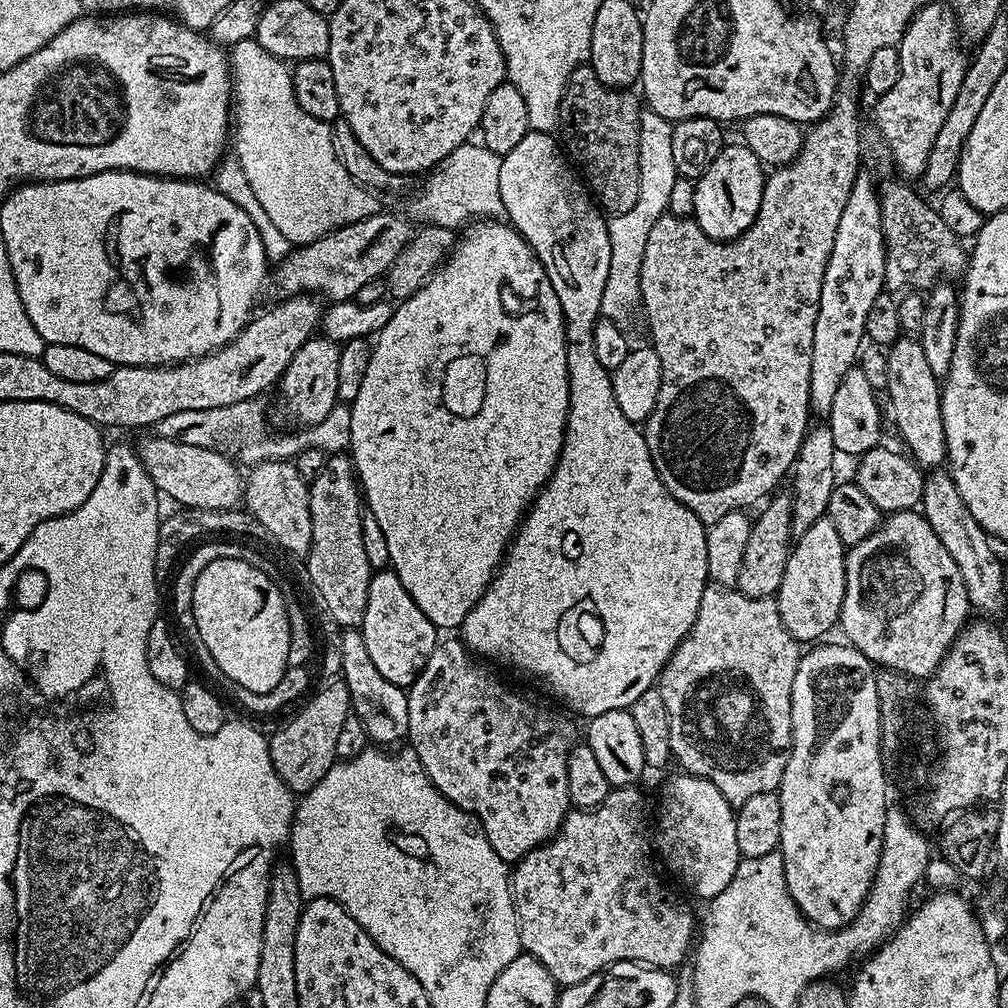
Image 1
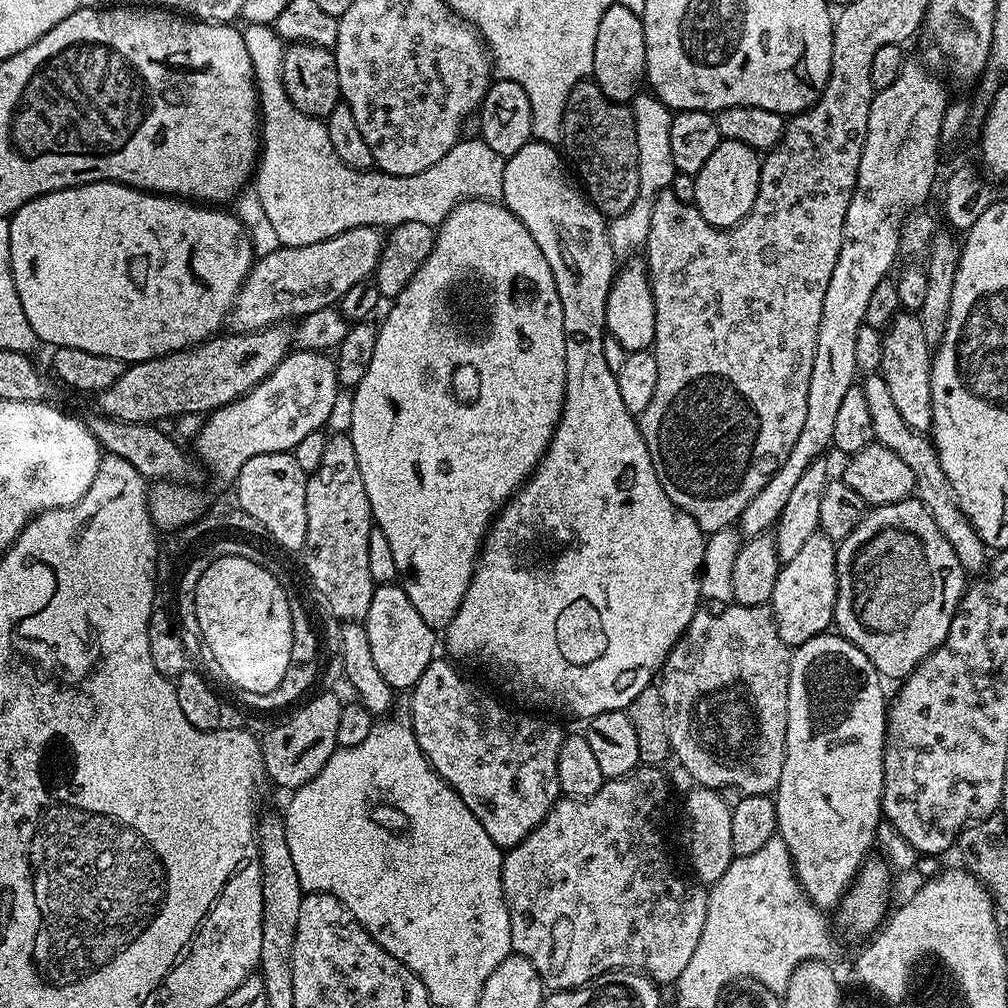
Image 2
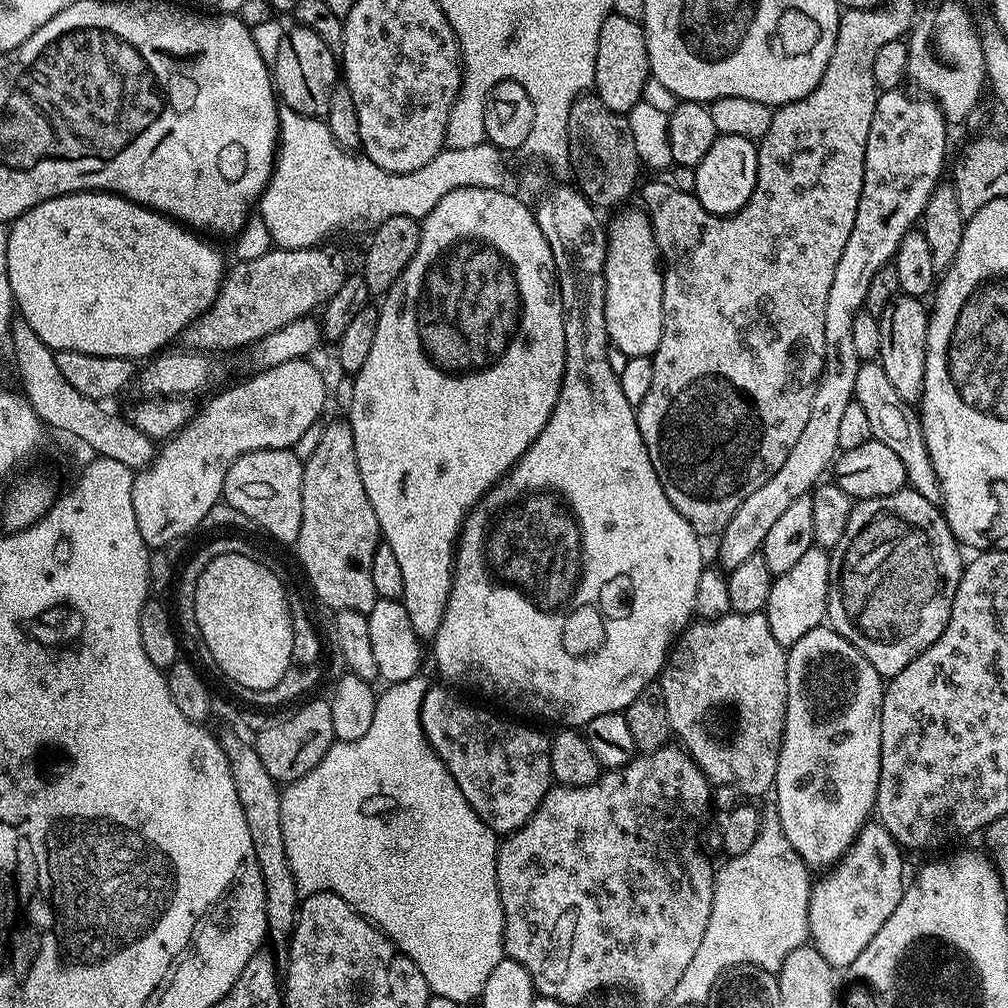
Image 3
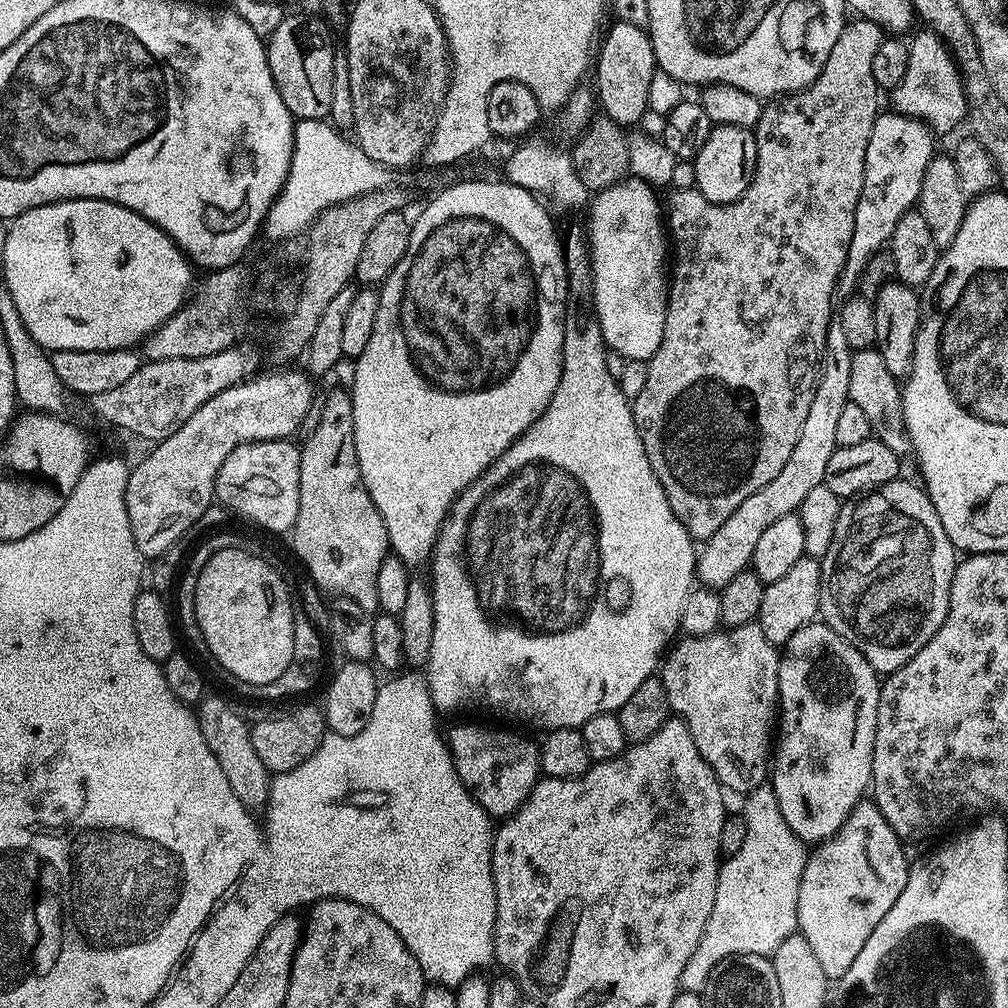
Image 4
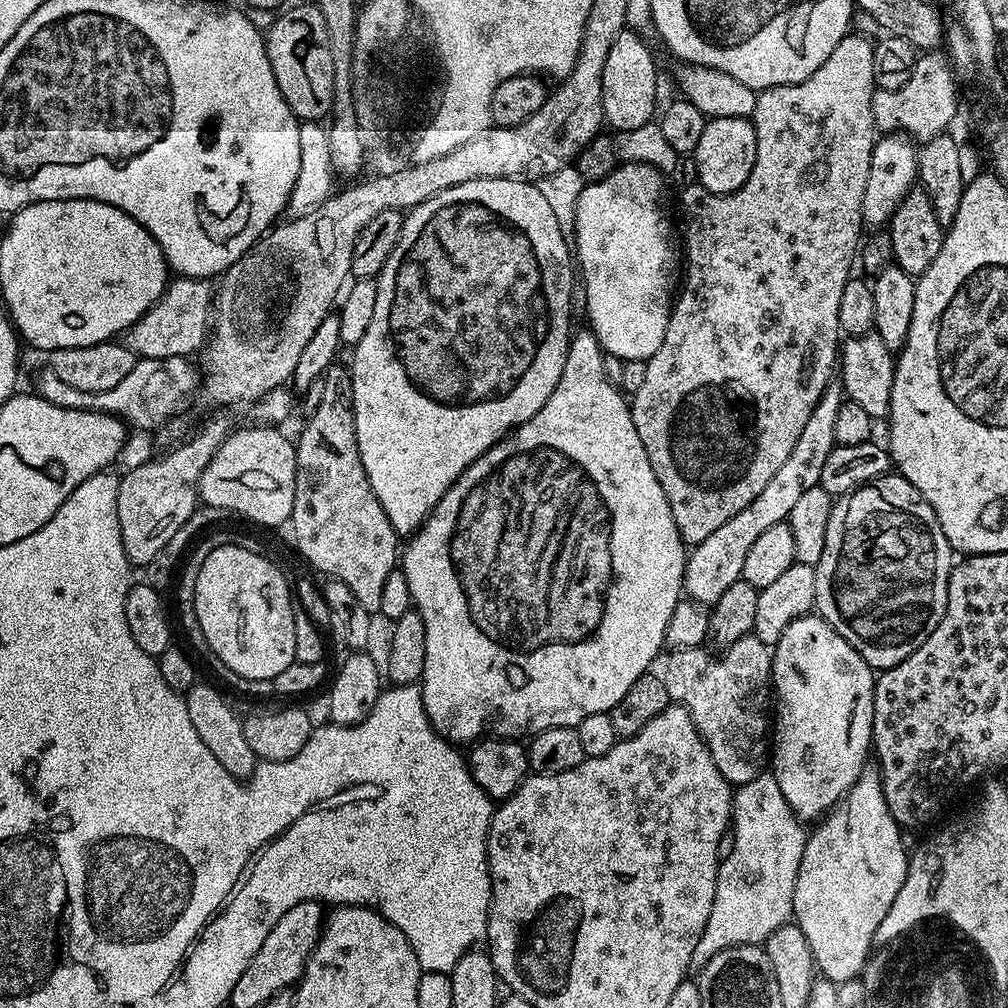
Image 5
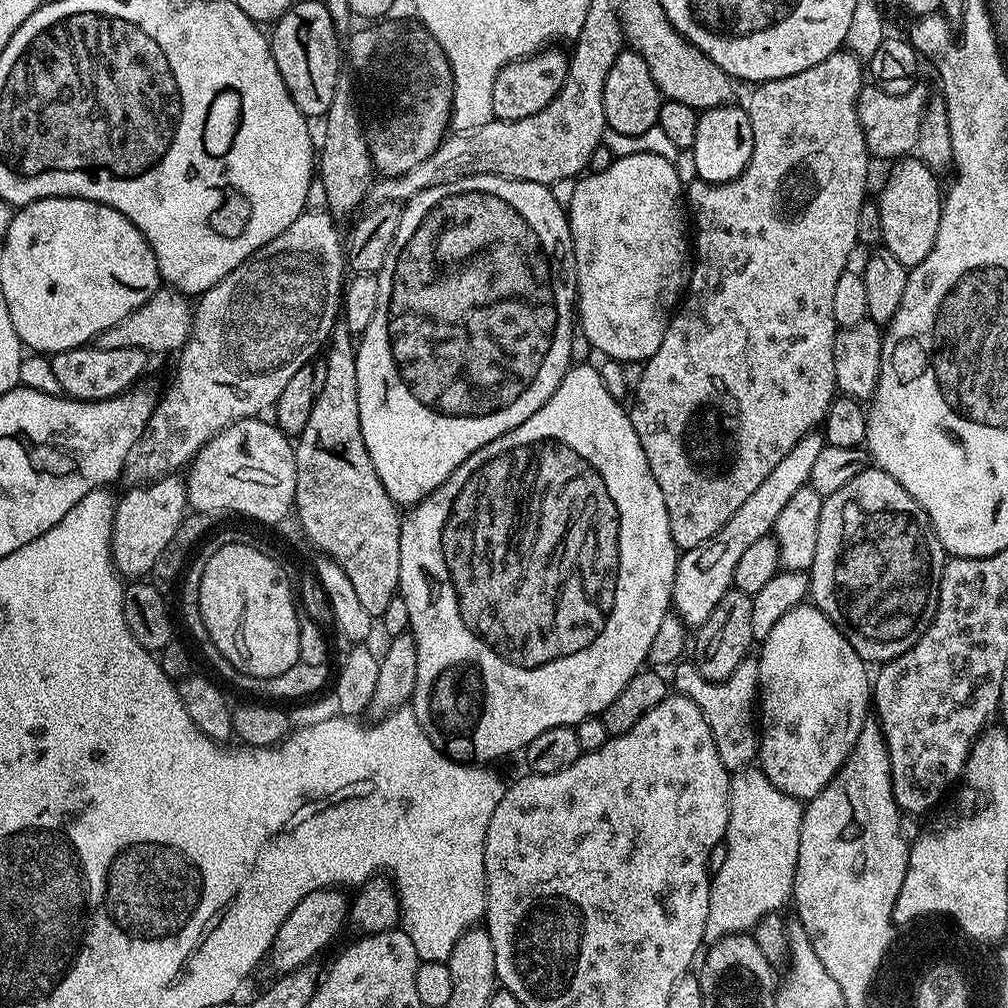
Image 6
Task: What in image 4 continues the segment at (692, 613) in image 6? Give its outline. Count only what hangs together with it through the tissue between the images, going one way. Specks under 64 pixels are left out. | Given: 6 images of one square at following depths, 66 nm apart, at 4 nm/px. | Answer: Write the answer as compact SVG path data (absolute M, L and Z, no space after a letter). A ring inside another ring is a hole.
M839 322L832 323L826 334L824 347L824 367L820 369L820 381L816 383L814 402L810 402L810 410L802 426L802 434L798 434L798 442L786 466L782 466L778 478L766 482L758 494L750 494L710 539L703 541L698 555L694 560L694 567L699 583L705 588L722 589L730 578L736 577L739 572L745 571L752 563L754 545L762 533L778 522L786 514L796 512L800 507L802 498L824 482L826 466L830 463L830 454L836 449L838 438L838 422L842 418L842 409L849 404L850 394L850 362L853 350L846 342L846 334Z

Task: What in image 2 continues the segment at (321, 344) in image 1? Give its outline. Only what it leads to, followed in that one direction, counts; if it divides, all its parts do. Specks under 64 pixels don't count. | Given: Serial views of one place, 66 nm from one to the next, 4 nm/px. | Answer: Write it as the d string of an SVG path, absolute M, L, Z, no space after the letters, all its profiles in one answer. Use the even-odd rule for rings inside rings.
M303 350L289 351L288 355L282 358L282 362L278 362L278 366L271 372L265 380L258 382L258 386L254 386L254 390L250 390L246 395L240 396L234 402L230 402L216 408L212 412L207 413L206 419L200 425L200 433L194 438L196 444L196 452L200 455L200 460L217 476L220 480L225 480L228 486L235 485L238 474L242 470L242 466L246 466L246 462L250 462L250 458L254 458L258 454L274 454L275 452L292 452L296 447L303 442L307 436L312 436L321 427L322 429L327 425L330 414L334 410L334 402L336 401L336 394L338 385L336 383L336 362L331 355L322 352L306 352Z

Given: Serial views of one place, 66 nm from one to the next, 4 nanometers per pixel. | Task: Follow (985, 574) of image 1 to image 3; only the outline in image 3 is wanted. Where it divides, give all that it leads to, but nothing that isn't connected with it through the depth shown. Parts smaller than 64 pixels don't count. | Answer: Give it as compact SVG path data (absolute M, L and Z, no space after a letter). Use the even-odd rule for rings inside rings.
M861 363L858 378L854 382L854 399L858 406L862 406L866 419L870 422L872 439L894 450L894 454L902 461L908 479L907 487L922 494L922 498L926 498L931 504L939 505L941 499L938 474L934 474L934 462L930 462L930 450L926 450L926 438L922 434L917 409L904 400L898 390L894 390L894 385L890 383L890 378L886 375L886 370L882 370L880 363Z

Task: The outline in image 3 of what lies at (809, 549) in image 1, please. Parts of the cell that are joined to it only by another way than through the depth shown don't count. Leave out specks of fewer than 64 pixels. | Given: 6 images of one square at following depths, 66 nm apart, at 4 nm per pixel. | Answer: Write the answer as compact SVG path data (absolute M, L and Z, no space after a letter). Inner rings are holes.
M814 546L802 554L802 558L786 574L775 577L770 586L770 598L764 607L766 622L770 622L770 634L774 634L785 650L794 646L798 638L821 627L828 615L828 587L830 586L830 555L825 549Z

